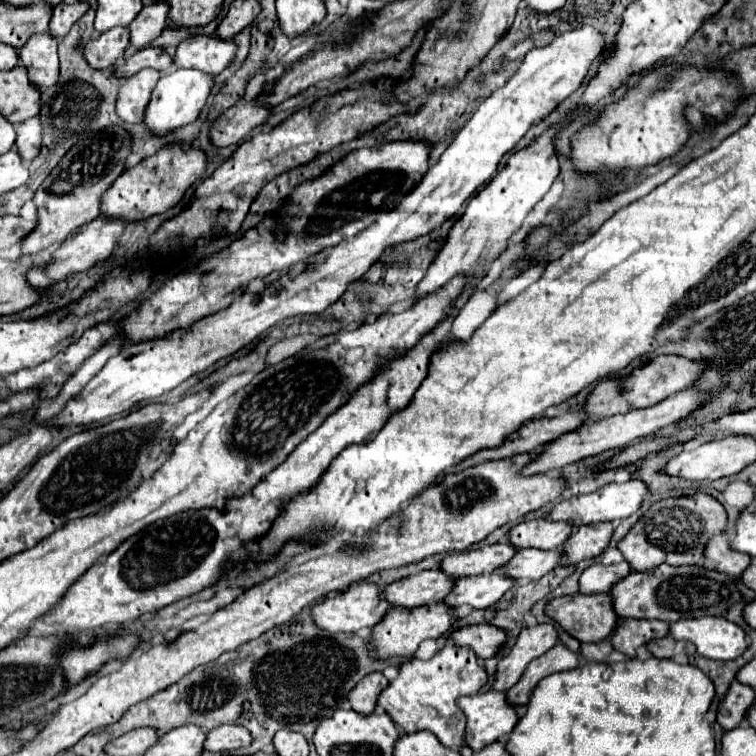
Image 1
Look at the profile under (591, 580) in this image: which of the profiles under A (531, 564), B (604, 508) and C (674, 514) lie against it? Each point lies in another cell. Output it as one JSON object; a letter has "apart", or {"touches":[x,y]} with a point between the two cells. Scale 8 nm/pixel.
{"A":"apart","B":"apart","C":{"touches":[628,564]}}

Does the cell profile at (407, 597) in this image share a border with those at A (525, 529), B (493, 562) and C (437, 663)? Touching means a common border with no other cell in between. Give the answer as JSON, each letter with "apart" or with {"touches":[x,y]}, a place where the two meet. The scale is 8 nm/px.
{"A":"apart","B":{"touches":[445,574]},"C":"apart"}

